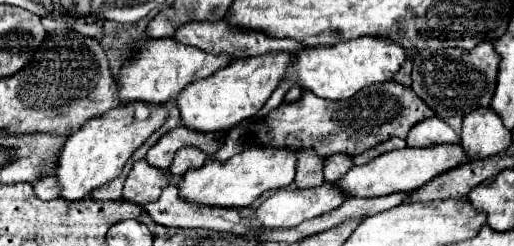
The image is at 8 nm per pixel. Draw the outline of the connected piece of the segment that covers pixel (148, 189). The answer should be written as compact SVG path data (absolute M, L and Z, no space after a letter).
M137 160L125 180L123 200L131 200L139 206L147 202L155 202L167 184L169 180L163 170L149 166L147 160Z

